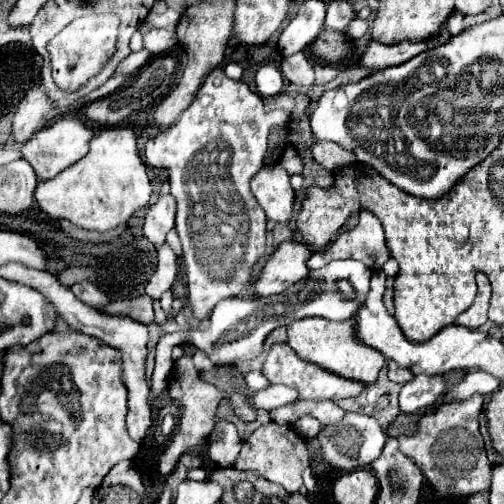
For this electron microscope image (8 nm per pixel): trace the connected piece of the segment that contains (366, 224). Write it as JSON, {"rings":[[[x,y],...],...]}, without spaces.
{"rings":[[[361,210],[357,228],[339,234],[331,242],[331,246],[327,246],[325,252],[315,250],[307,260],[307,266],[309,270],[317,270],[329,264],[331,260],[341,260],[341,258],[359,260],[371,270],[379,270],[385,264],[385,260],[389,258],[389,250],[385,244],[383,226],[373,212]]]}

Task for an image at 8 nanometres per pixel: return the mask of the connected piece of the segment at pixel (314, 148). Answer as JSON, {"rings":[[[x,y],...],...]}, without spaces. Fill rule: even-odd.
{"rings":[[[315,136],[311,138],[311,154],[313,154],[313,160],[319,162],[329,172],[337,172],[355,162],[353,152],[343,150],[339,144],[331,140],[319,140]]]}

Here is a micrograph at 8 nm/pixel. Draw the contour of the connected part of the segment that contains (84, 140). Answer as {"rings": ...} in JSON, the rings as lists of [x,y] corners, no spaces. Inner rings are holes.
{"rings":[[[59,118],[55,124],[43,128],[39,134],[35,134],[35,138],[23,144],[21,152],[23,152],[23,158],[33,166],[39,180],[51,180],[87,154],[89,142],[93,136],[95,132],[87,124],[83,124],[79,118]]]}

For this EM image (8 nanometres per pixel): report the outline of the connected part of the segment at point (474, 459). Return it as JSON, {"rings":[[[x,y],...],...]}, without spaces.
{"rings":[[[475,394],[467,400],[453,400],[427,412],[421,418],[419,430],[413,436],[399,436],[401,452],[411,458],[421,472],[431,478],[435,488],[435,502],[447,496],[469,496],[475,492],[489,490],[491,466],[479,434],[479,412],[483,408],[483,396]]]}

